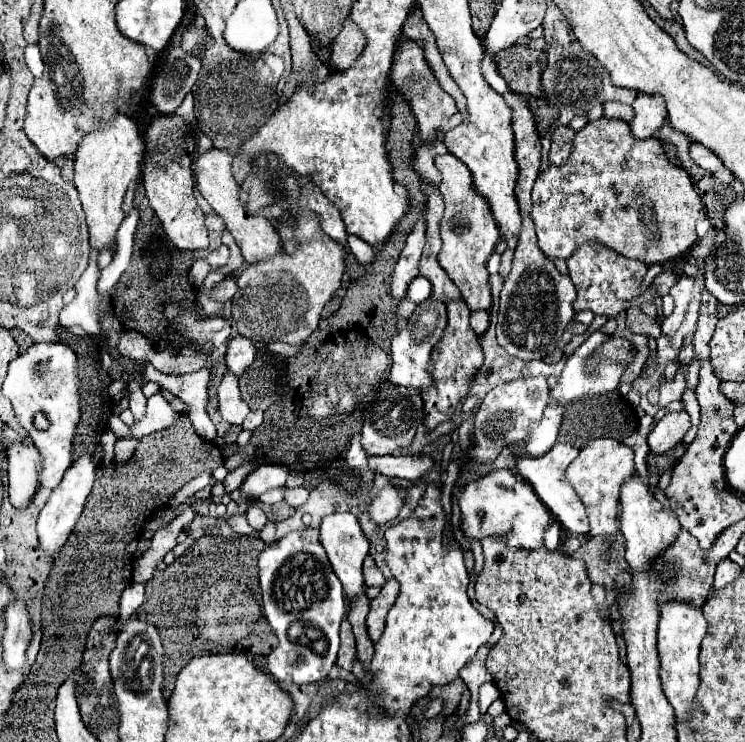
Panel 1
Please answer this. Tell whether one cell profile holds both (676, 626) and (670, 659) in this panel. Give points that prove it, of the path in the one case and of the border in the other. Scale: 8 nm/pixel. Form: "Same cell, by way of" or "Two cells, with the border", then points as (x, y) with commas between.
Same cell, by way of (671, 643)

